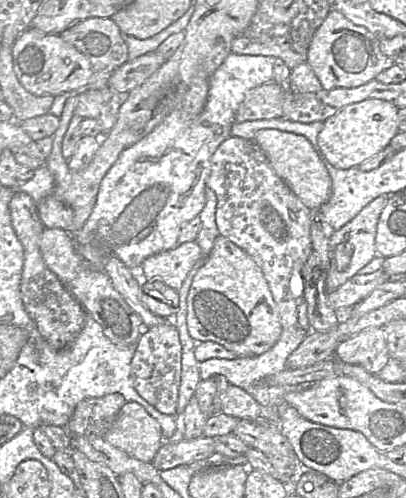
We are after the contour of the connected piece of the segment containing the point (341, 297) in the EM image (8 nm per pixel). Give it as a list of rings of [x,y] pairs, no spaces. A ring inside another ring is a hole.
[[[382,268],[370,274],[356,274],[337,289],[327,293],[328,303],[334,310],[344,312],[390,279]]]

